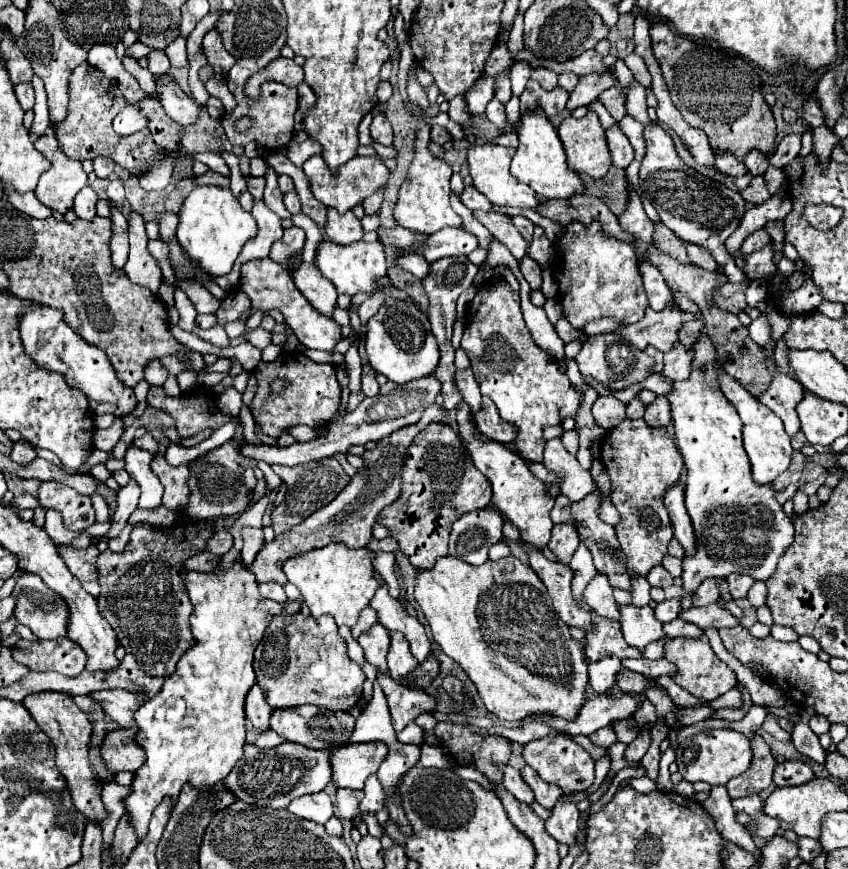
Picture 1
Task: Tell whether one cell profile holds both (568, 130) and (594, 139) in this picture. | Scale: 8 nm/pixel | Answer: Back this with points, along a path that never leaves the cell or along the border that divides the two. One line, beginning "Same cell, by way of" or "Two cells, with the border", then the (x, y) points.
Same cell, by way of (580, 134)

